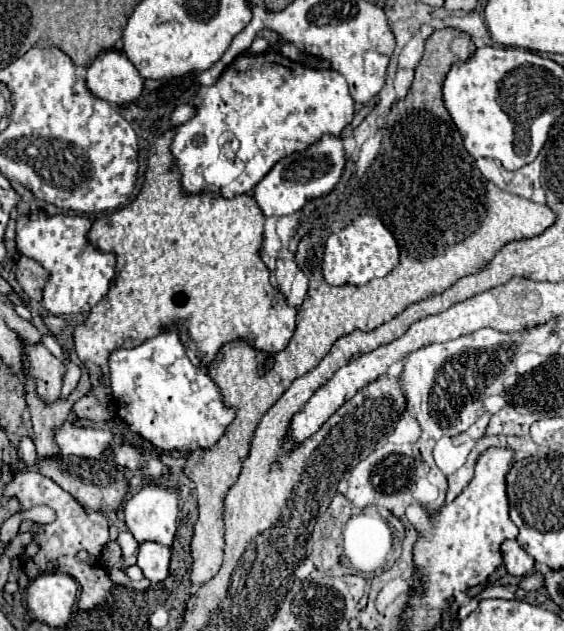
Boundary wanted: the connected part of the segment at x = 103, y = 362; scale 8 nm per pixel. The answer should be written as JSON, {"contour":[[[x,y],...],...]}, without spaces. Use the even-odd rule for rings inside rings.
{"contour":[[[165,130],[151,144],[145,182],[137,198],[129,206],[97,218],[87,234],[89,244],[93,244],[99,252],[113,254],[117,258],[117,276],[111,282],[107,296],[99,304],[95,304],[87,320],[73,330],[77,356],[91,378],[91,392],[73,404],[73,410],[79,418],[87,418],[93,422],[107,420],[103,418],[103,408],[109,408],[111,390],[97,390],[97,384],[99,380],[107,378],[105,372],[109,372],[109,354],[113,350],[135,348],[179,322],[187,326],[191,344],[195,346],[195,356],[189,356],[195,366],[207,366],[207,358],[211,362],[223,344],[237,338],[245,338],[255,350],[277,354],[287,346],[295,330],[297,310],[285,302],[285,296],[279,290],[271,288],[271,270],[259,256],[265,216],[261,216],[261,210],[257,208],[253,196],[245,194],[235,196],[233,200],[225,200],[223,196],[213,196],[211,192],[195,196],[183,194],[179,186],[181,176],[177,172],[177,166],[173,164],[173,156],[169,156],[171,140],[173,130]]]}

